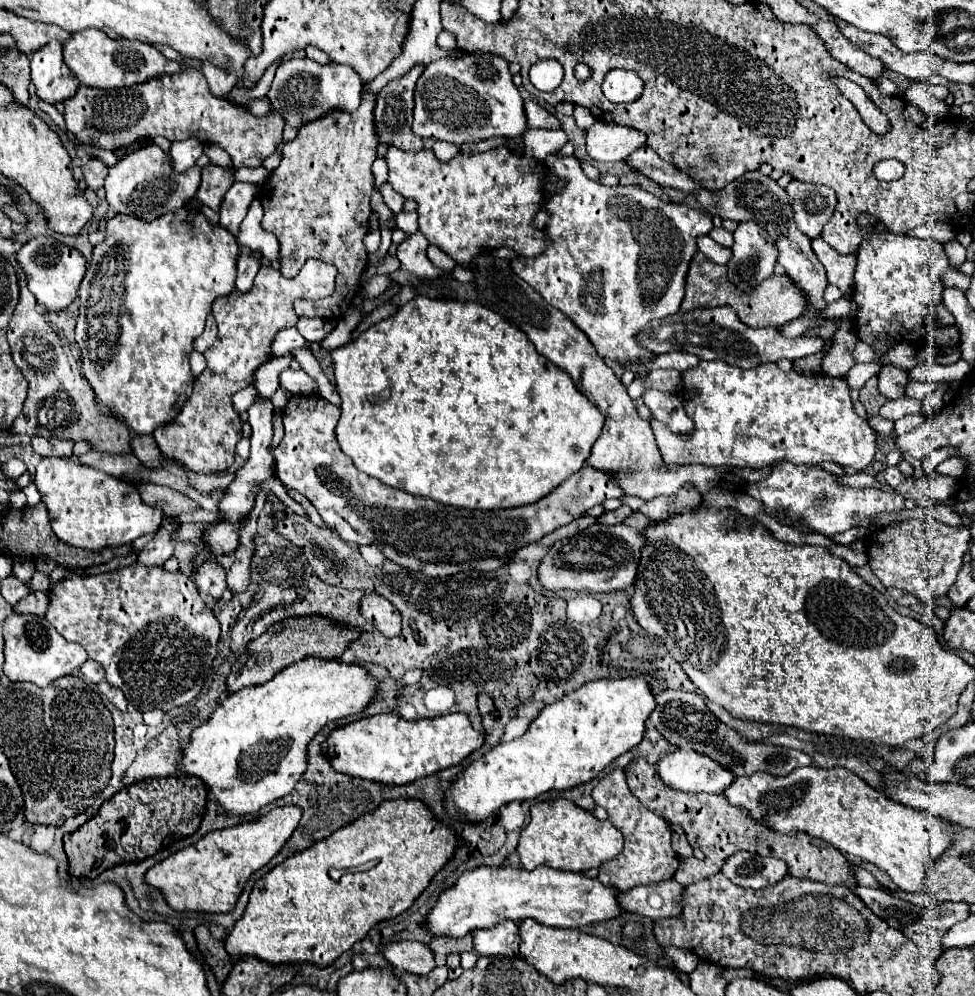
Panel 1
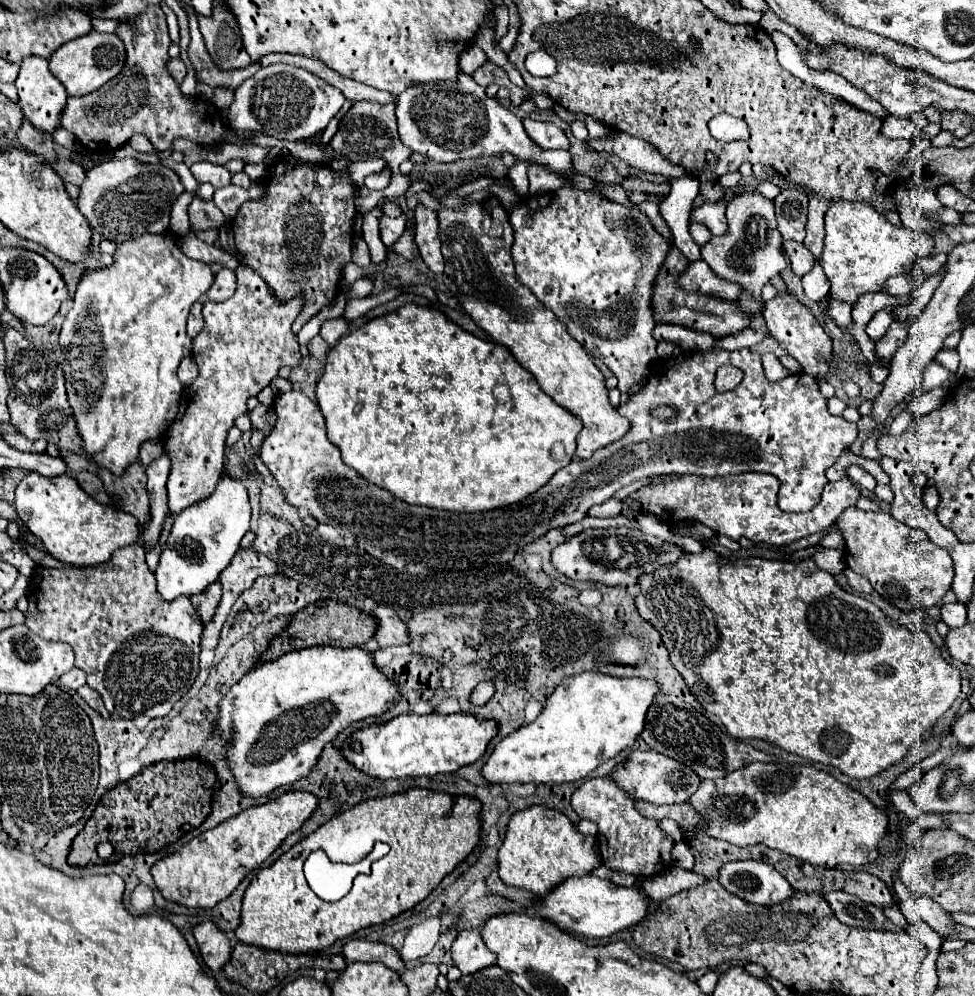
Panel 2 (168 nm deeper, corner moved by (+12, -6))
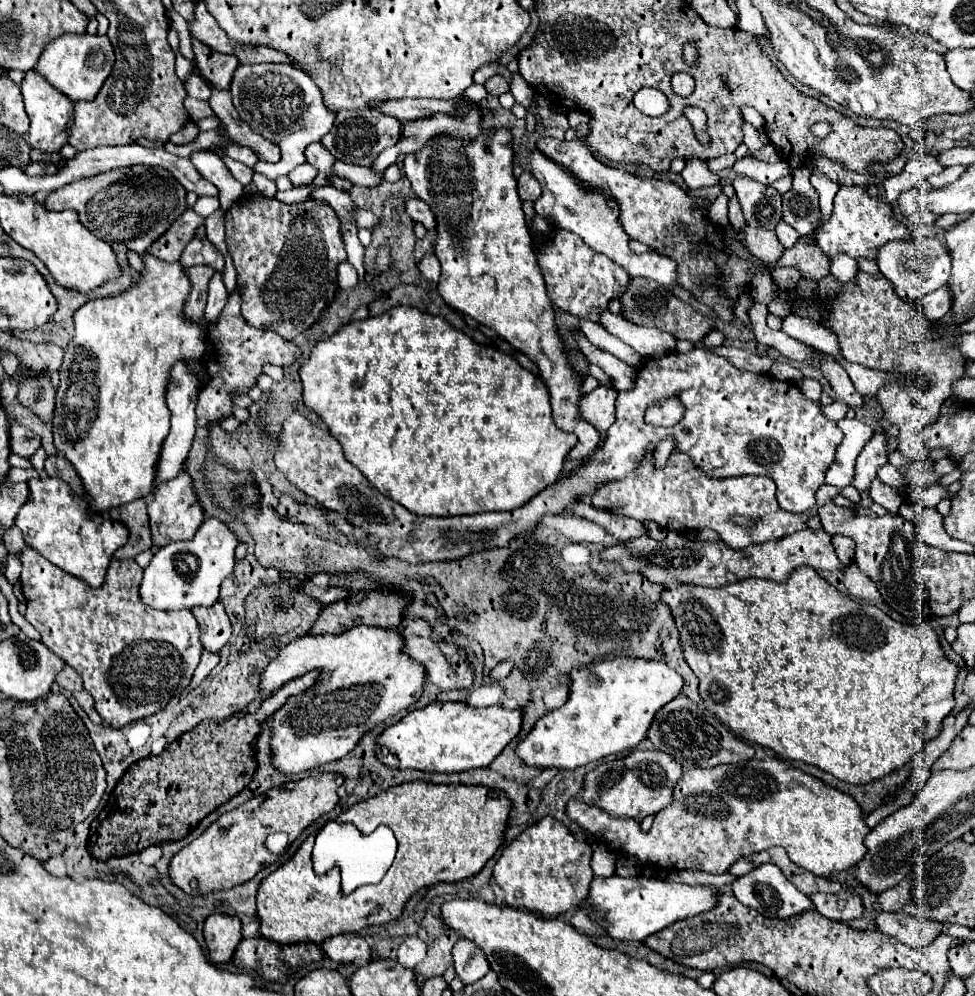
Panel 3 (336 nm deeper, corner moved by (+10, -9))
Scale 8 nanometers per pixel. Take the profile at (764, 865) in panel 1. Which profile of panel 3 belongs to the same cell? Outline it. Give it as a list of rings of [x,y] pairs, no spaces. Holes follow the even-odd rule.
[[[762,864],[762,866],[758,866],[756,870],[752,870],[750,874],[736,878],[736,882],[732,884],[732,892],[734,892],[734,896],[736,896],[742,904],[746,904],[746,906],[758,910],[758,912],[764,914],[766,918],[788,920],[788,918],[798,916],[798,914],[802,914],[802,912],[806,912],[806,910],[812,908],[812,900],[810,900],[804,892],[800,892],[800,890],[782,874],[782,870],[780,870],[778,866],[774,866],[774,864]]]

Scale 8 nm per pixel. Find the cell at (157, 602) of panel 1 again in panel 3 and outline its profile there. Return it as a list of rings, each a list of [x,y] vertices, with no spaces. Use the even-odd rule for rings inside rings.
[[[16,526],[4,534],[4,546],[8,548],[8,554],[18,554],[22,562],[20,584],[26,598],[26,620],[42,634],[44,646],[48,646],[80,674],[84,690],[92,694],[94,706],[106,724],[122,728],[132,720],[152,716],[154,710],[180,698],[180,692],[184,692],[190,684],[202,656],[198,624],[190,610],[160,612],[142,604],[138,598],[142,568],[134,560],[114,560],[106,570],[104,584],[100,588],[90,588],[58,566],[52,566],[52,562],[48,562],[34,548],[28,548]]]

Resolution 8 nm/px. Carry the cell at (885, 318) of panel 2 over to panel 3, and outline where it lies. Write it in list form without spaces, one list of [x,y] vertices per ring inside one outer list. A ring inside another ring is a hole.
[[[914,234],[910,240],[904,242],[886,242],[884,246],[880,246],[880,250],[876,252],[876,264],[880,272],[894,284],[896,294],[904,300],[922,298],[944,286],[952,268],[952,260],[944,244],[940,244],[940,240],[934,236],[920,234]]]

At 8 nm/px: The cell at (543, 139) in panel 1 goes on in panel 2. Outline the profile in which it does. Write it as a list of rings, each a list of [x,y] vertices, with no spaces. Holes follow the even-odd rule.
[[[520,159],[508,169],[508,177],[512,179],[516,191],[524,197],[528,197],[528,167],[534,167],[532,163],[522,163]]]

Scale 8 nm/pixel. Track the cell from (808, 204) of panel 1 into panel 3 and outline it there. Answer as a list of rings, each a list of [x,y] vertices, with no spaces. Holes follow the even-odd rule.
[[[796,168],[794,170],[794,182],[792,188],[782,196],[782,210],[784,220],[798,230],[800,236],[812,234],[820,226],[820,204],[818,204],[818,192],[810,184],[808,168]]]

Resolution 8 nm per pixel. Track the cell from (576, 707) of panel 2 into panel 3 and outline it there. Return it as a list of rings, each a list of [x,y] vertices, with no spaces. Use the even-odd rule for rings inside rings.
[[[616,656],[572,670],[572,692],[564,706],[542,716],[518,744],[518,756],[528,766],[578,768],[610,754],[636,748],[654,720],[654,714],[674,700],[684,688],[684,678],[666,662]]]

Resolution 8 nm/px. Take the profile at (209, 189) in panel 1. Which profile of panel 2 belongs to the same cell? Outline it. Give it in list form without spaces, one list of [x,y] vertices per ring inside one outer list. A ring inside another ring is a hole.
[[[194,195],[190,207],[188,207],[188,215],[190,215],[190,223],[194,231],[200,229],[212,229],[212,227],[220,227],[224,223],[224,215],[218,211],[218,207],[212,201],[204,201],[198,195]]]

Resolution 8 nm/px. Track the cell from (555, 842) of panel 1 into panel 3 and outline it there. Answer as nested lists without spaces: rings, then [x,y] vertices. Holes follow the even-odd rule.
[[[546,816],[504,848],[494,866],[494,880],[504,890],[508,906],[542,916],[558,916],[578,908],[586,900],[594,878],[590,858],[592,850],[588,842],[576,840],[562,822]]]

